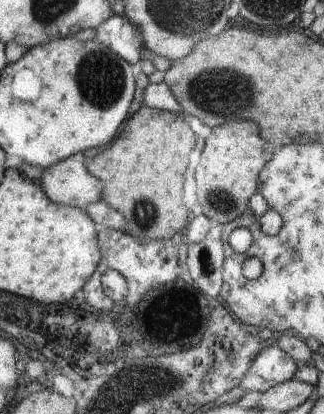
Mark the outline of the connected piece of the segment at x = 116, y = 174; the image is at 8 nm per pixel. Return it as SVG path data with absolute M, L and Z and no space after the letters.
M142 106L136 113L133 113L130 116L130 119L126 119L126 125L122 126L121 134L110 143L110 147L108 149L104 149L101 153L91 158L85 158L85 163L89 168L89 171L97 176L99 180L102 180L104 184L104 192L102 201L105 201L110 207L116 209L122 213L122 215L126 218L128 222L127 232L134 237L143 239L145 242L154 241L157 239L170 240L170 237L174 235L174 233L178 233L178 231L182 231L184 227L186 227L186 223L188 223L188 209L184 207L184 203L182 203L182 185L184 185L184 171L186 171L186 165L188 165L188 155L190 155L190 151L194 149L194 145L196 145L196 135L194 135L194 131L190 129L191 125L186 123L186 117L184 115L151 108L148 106Z

